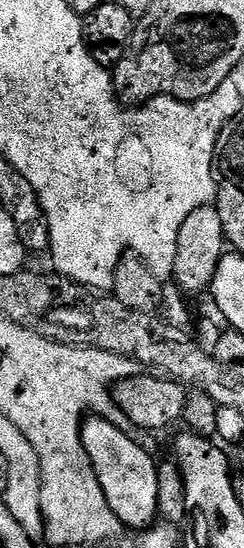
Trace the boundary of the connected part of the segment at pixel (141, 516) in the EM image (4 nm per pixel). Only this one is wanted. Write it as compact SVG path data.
M101 416L87 419L81 429L84 449L94 466L94 474L98 474L98 482L106 494L106 502L110 502L110 510L114 510L125 529L144 530L158 520L158 460L128 435L125 429L110 426L110 422L106 422Z

